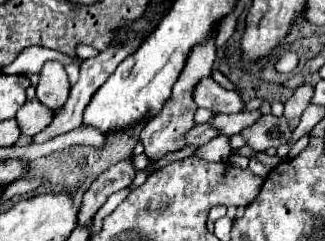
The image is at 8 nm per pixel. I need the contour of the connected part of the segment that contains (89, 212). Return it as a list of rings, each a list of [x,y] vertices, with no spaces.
[[[126,158],[114,166],[110,166],[110,170],[102,172],[92,186],[88,188],[88,192],[82,196],[82,206],[80,206],[80,214],[78,214],[78,224],[88,224],[92,220],[92,216],[98,212],[98,208],[106,202],[106,198],[126,186],[132,184],[136,176],[136,168],[132,164],[132,158]]]

